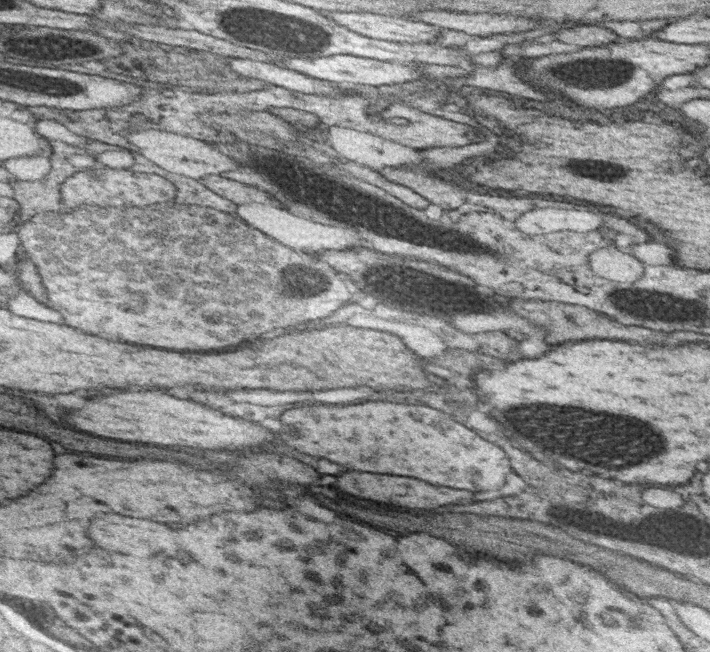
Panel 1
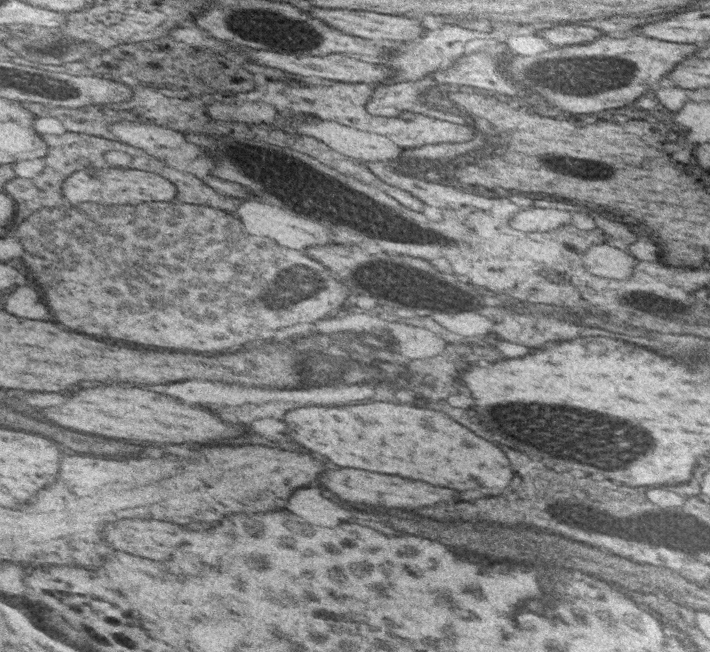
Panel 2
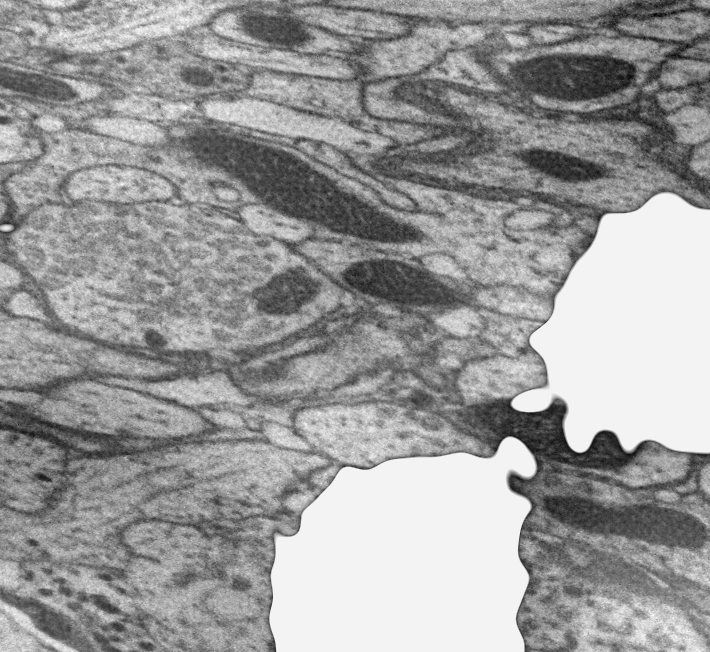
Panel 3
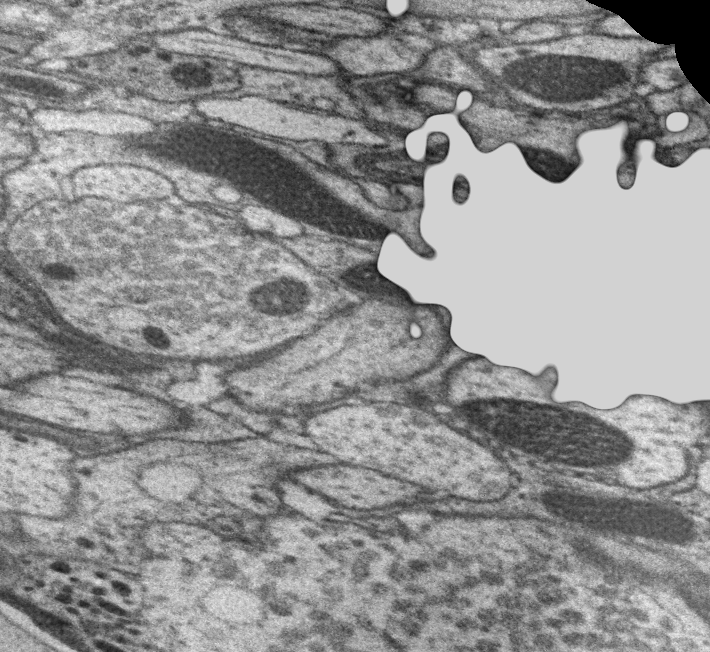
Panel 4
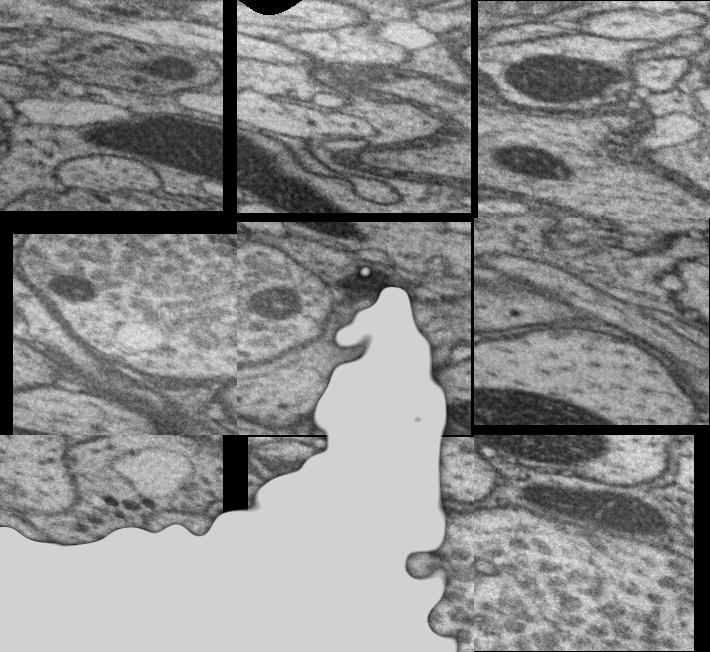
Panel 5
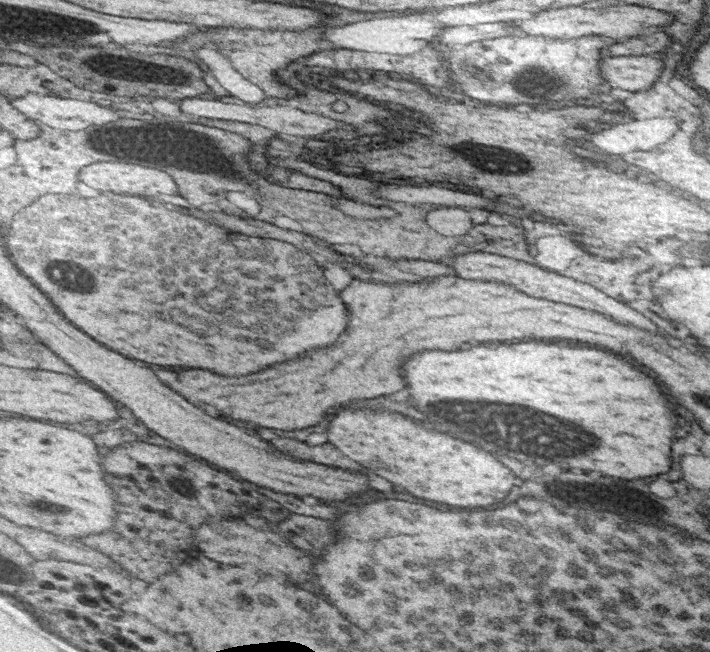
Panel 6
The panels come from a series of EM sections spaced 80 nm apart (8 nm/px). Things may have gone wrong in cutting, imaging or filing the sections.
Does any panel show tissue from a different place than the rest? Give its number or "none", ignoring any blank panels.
none

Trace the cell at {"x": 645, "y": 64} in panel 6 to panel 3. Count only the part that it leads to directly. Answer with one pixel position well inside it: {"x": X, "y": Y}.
{"x": 678, "y": 73}

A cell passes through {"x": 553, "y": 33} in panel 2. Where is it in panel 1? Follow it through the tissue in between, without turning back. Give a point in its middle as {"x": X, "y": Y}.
{"x": 583, "y": 35}

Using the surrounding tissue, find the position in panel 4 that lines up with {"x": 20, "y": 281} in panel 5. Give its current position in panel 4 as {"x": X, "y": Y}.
{"x": 8, "y": 265}

